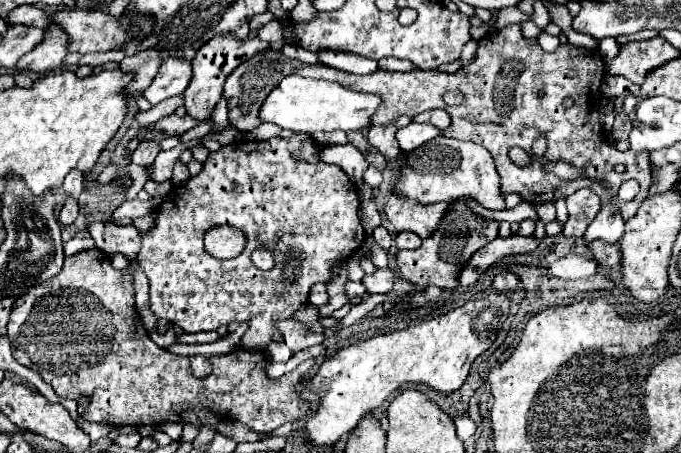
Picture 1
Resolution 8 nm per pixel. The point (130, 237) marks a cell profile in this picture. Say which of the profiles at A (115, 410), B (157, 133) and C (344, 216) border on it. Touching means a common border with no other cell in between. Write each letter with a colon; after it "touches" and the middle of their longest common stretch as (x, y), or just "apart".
A: touches (102, 251)
B: apart
C: touches (140, 246)

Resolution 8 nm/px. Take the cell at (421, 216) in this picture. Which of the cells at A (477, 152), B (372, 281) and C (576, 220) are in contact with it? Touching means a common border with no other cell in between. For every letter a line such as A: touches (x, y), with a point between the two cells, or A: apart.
A: touches (418, 200)
B: apart
C: apart

